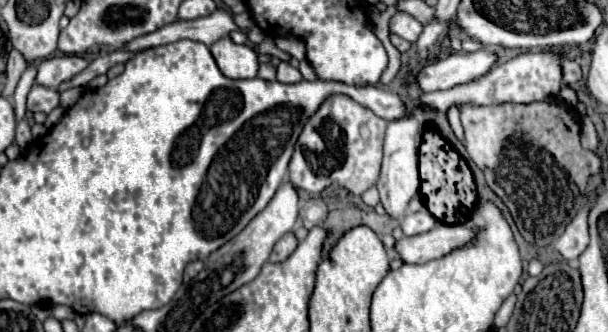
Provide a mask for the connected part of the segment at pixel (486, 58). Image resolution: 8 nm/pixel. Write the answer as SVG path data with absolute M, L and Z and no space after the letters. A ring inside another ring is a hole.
M486 50L474 54L450 54L420 68L420 72L416 74L416 82L422 92L448 90L484 76L494 64L496 56Z

